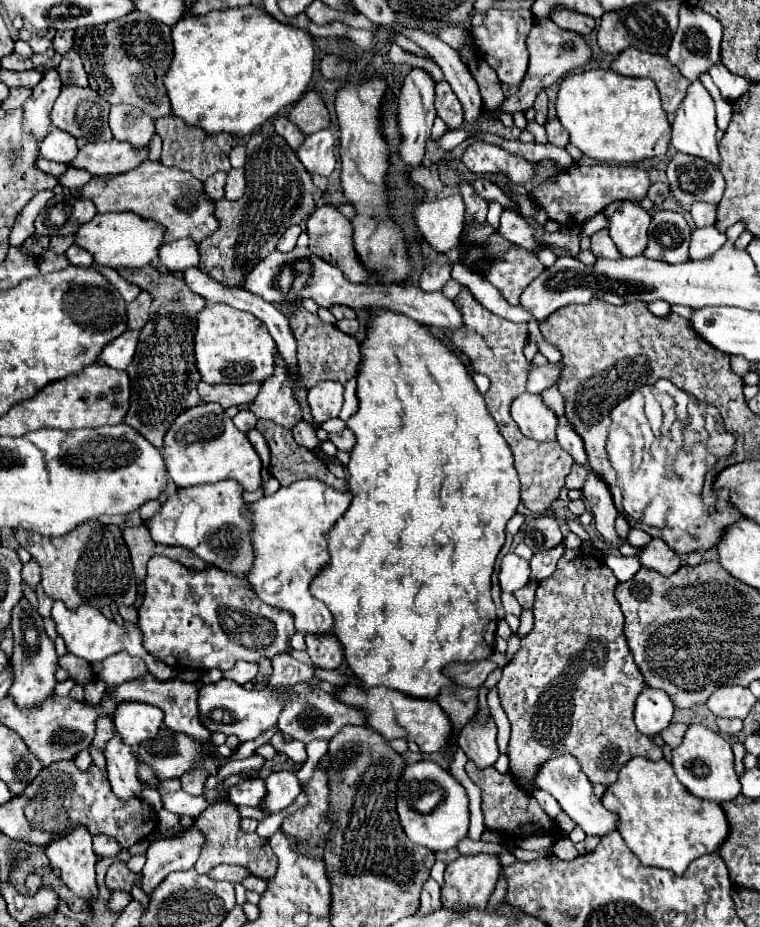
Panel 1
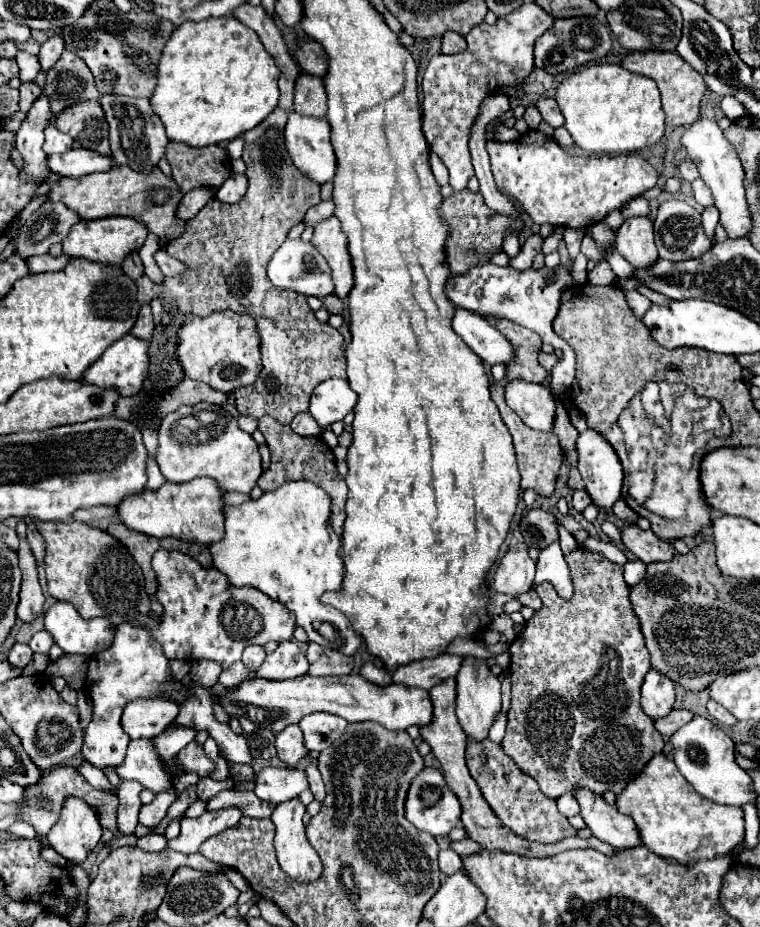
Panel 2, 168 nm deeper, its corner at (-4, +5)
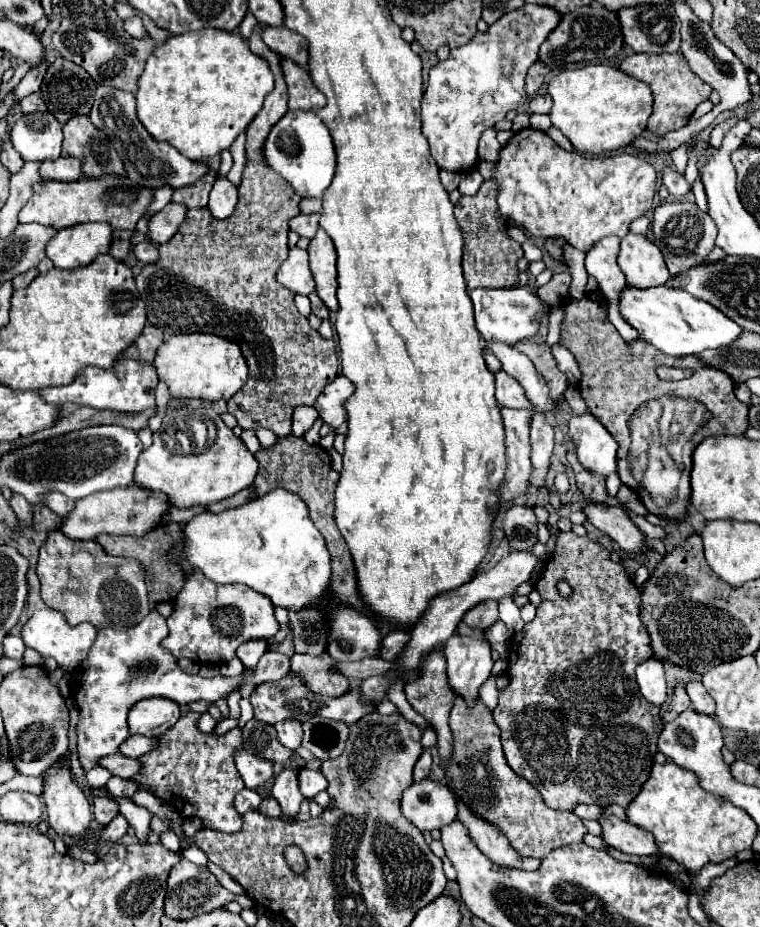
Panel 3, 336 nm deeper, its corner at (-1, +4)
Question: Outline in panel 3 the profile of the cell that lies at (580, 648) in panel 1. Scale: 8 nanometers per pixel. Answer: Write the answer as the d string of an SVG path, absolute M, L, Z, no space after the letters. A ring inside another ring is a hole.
M573 531L569 533L557 533L557 549L555 553L547 559L539 581L535 583L535 589L541 595L541 603L537 607L537 615L531 623L525 623L525 627L513 635L513 645L511 645L511 655L509 655L509 685L499 691L497 697L497 707L493 711L495 723L501 727L501 743L503 743L503 751L505 751L505 759L509 763L509 767L519 775L525 777L525 781L529 781L543 797L545 805L557 811L573 811L577 803L593 803L593 805L601 805L601 807L609 807L613 803L621 805L621 807L629 807L629 803L637 797L637 793L641 791L643 783L649 779L651 767L653 767L653 757L657 753L657 739L661 735L663 729L663 721L659 717L659 707L651 705L649 701L645 701L645 697L641 695L641 691L637 689L637 681L635 681L635 667L639 665L641 659L649 659L653 655L651 651L651 637L645 629L645 625L639 619L639 605L641 605L641 591L633 585L631 577L625 573L625 569L619 563L613 563L609 557L609 551L605 547L601 547L599 543L591 541L589 537L579 537ZM565 579L569 581L571 587L571 595L569 597L561 597L557 591L557 583Z

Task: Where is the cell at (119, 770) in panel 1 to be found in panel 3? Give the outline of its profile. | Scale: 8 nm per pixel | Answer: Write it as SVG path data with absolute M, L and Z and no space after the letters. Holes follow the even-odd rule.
M117 815L101 833L97 847L103 847L105 843L115 843L117 839L121 839L127 833L127 819L123 815Z

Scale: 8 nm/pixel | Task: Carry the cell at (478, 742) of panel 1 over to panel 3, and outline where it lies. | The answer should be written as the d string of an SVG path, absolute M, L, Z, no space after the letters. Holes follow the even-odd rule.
M451 635L445 641L443 653L447 659L449 685L461 697L465 697L469 705L473 705L473 701L479 697L479 687L491 675L493 667L491 647L487 639Z

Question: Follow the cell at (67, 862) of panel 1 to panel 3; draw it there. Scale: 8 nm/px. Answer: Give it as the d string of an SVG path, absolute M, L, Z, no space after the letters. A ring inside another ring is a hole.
M65 755L57 757L57 761L53 761L43 773L45 779L43 779L41 797L43 797L45 805L47 805L47 821L59 835L83 837L87 833L87 829L89 829L89 823L91 823L91 805L89 805L85 793L73 781L69 767L63 765L63 759L65 759Z

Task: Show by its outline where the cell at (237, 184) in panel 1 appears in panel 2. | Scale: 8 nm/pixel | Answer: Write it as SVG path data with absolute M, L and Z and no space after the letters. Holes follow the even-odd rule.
M232 174L216 192L216 198L222 200L222 202L238 202L244 194L246 194L246 188L248 188L248 178L244 174Z

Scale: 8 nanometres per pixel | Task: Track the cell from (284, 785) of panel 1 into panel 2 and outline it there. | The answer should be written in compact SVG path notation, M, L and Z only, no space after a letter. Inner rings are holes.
M296 724L284 728L280 734L276 734L276 750L278 750L278 758L288 768L294 768L298 764L298 760L302 756L306 756L304 738L302 738L300 728L296 728Z

